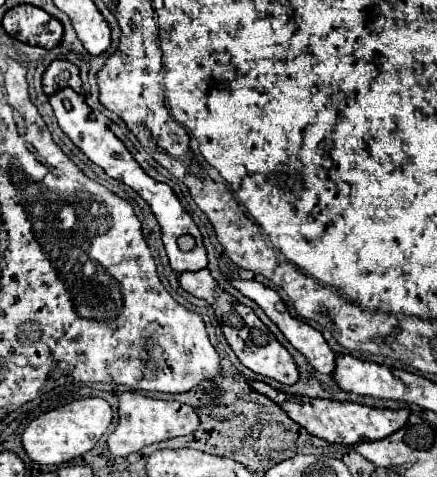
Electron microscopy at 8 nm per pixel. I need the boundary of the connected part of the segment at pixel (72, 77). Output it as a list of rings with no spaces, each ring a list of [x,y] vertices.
[[[66,59],[52,61],[44,73],[42,85],[44,85],[46,95],[54,95],[58,89],[64,89],[64,87],[74,87],[76,93],[80,93],[82,91],[80,69]]]

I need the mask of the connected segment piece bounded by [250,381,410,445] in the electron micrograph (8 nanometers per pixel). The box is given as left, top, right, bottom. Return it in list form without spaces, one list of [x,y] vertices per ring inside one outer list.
[[[252,381],[250,383],[256,391],[268,395],[272,401],[276,401],[288,415],[292,421],[300,423],[306,431],[310,431],[316,437],[322,437],[330,443],[342,443],[342,445],[356,445],[356,443],[364,443],[364,441],[380,441],[388,435],[392,435],[394,431],[402,429],[408,423],[410,411],[408,409],[398,409],[398,411],[390,411],[390,409],[372,409],[366,405],[358,405],[358,403],[348,403],[348,401],[330,401],[330,399],[310,399],[310,397],[298,397],[298,395],[288,395],[282,393],[266,383],[260,381]]]

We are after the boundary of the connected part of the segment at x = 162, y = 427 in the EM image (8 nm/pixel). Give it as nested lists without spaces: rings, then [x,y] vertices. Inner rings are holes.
[[[134,391],[120,393],[118,413],[120,413],[118,427],[108,437],[108,447],[112,455],[116,457],[128,457],[130,453],[140,451],[146,445],[152,445],[152,443],[158,443],[170,437],[190,435],[200,425],[200,419],[190,405],[184,405],[178,401],[158,401],[158,399],[152,399],[142,393],[134,393]]]

